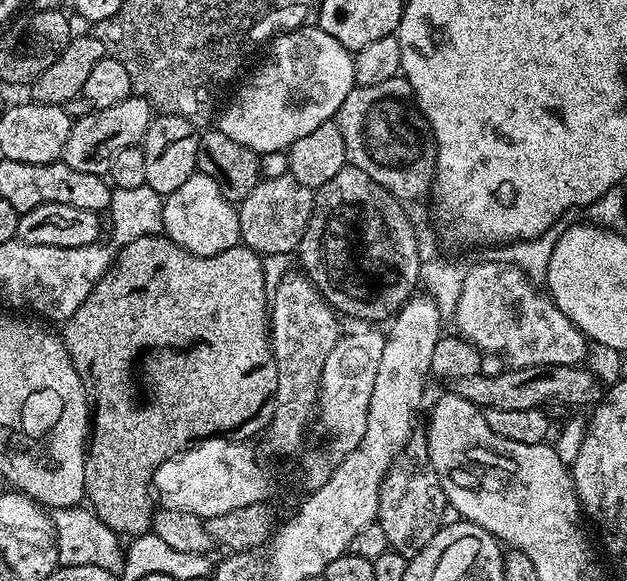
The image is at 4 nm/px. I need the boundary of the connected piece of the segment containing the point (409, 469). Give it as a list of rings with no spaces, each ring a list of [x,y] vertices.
[[[421,437],[410,438],[401,454],[389,466],[389,472],[381,480],[381,496],[379,497],[379,509],[375,522],[383,529],[390,548],[398,551],[405,559],[410,560],[425,548],[427,541],[431,541],[431,537],[435,537],[435,533],[443,525],[443,520],[446,518],[446,516],[444,517],[445,511],[447,512],[445,491],[441,488],[441,482],[433,471],[433,466],[429,464],[429,451],[425,448],[425,440]]]

